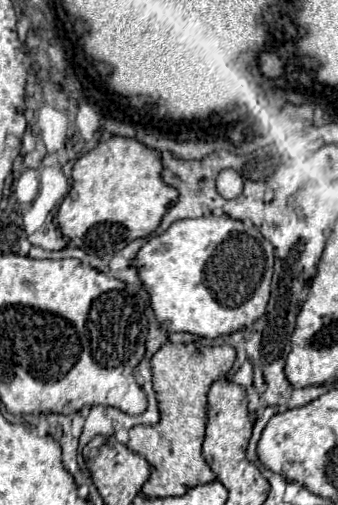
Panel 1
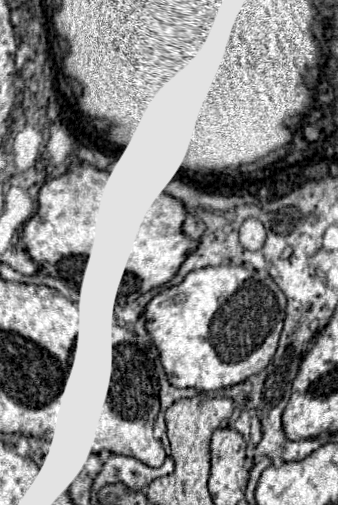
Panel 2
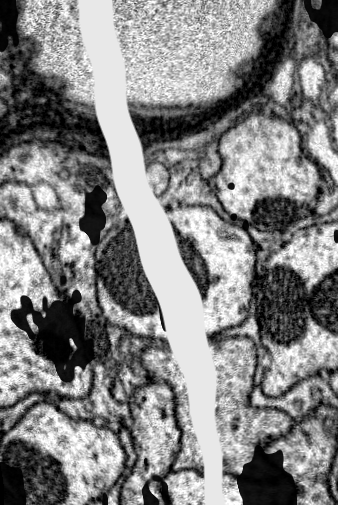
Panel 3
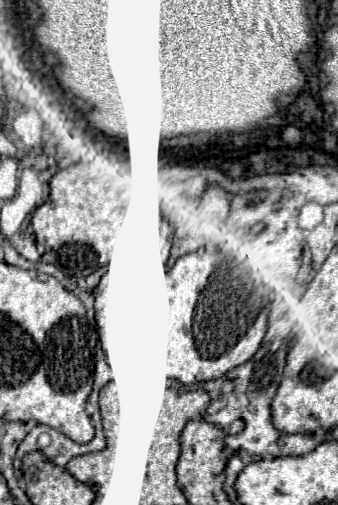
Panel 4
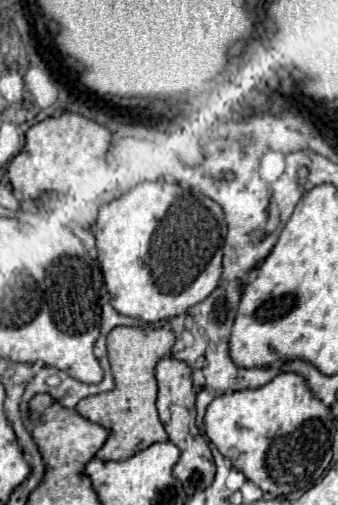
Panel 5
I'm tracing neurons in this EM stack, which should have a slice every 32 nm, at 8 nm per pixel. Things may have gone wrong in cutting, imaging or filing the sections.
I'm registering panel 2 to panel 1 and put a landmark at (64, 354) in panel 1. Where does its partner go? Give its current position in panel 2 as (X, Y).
(47, 383)

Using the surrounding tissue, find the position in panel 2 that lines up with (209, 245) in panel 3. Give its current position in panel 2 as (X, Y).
(199, 306)

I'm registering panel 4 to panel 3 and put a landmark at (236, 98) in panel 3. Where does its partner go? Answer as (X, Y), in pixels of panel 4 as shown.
(103, 136)

